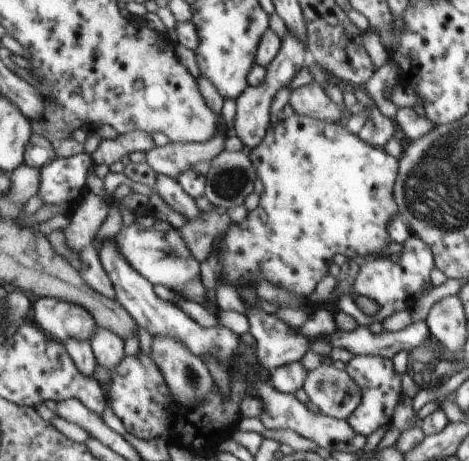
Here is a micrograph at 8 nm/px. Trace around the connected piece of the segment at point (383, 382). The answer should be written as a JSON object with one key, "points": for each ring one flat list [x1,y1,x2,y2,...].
{"points":[[356,355,346,366,362,390,362,402,358,410,347,420,362,436,370,436,378,426,388,424,396,408,396,394,400,396,400,376,392,370,392,360,382,356]]}

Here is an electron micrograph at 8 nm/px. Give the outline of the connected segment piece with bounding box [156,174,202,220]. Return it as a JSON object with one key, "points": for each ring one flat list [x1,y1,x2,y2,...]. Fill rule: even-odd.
{"points":[[158,174,158,184,156,188,170,208,176,212,182,211,187,220,196,220,200,218,202,209,196,206,196,199,190,196,182,183,168,174]]}

